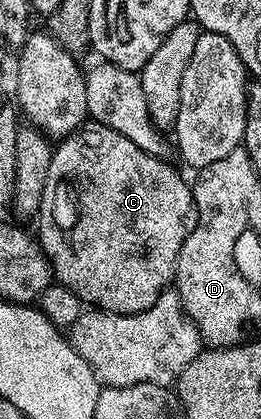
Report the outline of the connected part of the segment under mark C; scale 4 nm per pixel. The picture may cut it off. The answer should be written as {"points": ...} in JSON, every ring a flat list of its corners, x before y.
{"points":[[93,119,79,125,67,137,61,138,54,145,52,163,48,163,48,179,44,179,44,195,40,199,40,207,36,214,36,222,38,221,36,236,38,242,42,244,44,255,50,260,50,272,53,280,57,284,68,287,68,291,75,293,83,306,102,309,105,313,119,313,120,315,132,315,140,311,148,311,148,307,152,307,152,303,156,303,156,299,160,299,160,295,166,292,168,286,173,282,174,268,178,262,180,247,188,232,186,216,189,213,191,216,194,195,191,182,185,181,169,165,170,163,169,160,153,157,140,151,140,147,136,147,136,143,132,143,132,139,124,139,124,135,120,135,120,131,112,131,112,127,102,125]]}

